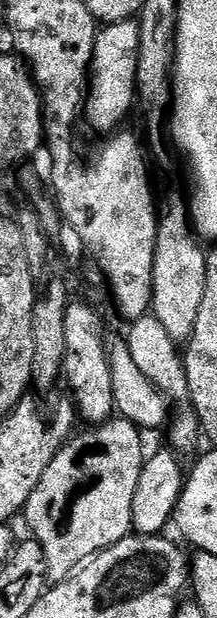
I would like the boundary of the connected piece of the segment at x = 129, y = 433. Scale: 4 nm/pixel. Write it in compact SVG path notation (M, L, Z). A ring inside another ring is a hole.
M121 416L86 431L59 448L27 500L30 536L45 551L51 585L68 581L76 569L132 532L133 491L145 460L144 434Z

